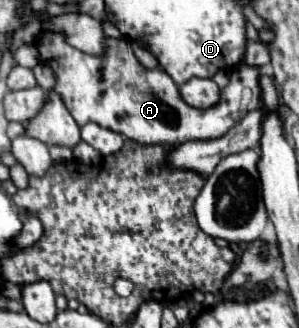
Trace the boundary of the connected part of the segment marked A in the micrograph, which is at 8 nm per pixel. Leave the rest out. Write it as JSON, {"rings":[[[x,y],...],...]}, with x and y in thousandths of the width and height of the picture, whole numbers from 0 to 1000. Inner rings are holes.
{"rings":[[[147,91],[114,122],[114,140],[134,159],[134,183],[181,213],[181,232],[187,232],[181,274],[201,280],[201,293],[214,293],[214,305],[227,317],[227,335],[241,341],[241,360],[268,384],[281,384],[294,372],[321,372],[328,384],[381,396],[401,415],[455,427],[468,439],[609,439],[609,433],[629,433],[629,427],[736,421],[736,415],[749,415],[749,402],[763,402],[763,390],[789,384],[829,341],[856,335],[870,323],[870,299],[876,299],[876,268],[863,256],[876,226],[870,226],[863,201],[803,195],[769,226],[769,256],[742,274],[736,317],[722,317],[722,329],[669,335],[669,329],[649,329],[649,323],[635,323],[609,305],[595,262],[582,256],[582,244],[542,207],[508,207],[508,213],[482,207],[462,189],[462,177],[448,171],[441,140],[415,122],[388,122],[388,116],[355,110],[348,165],[341,171],[308,171],[308,165],[281,165],[281,159],[254,152],[247,140],[234,140],[221,128],[214,104]]]}

